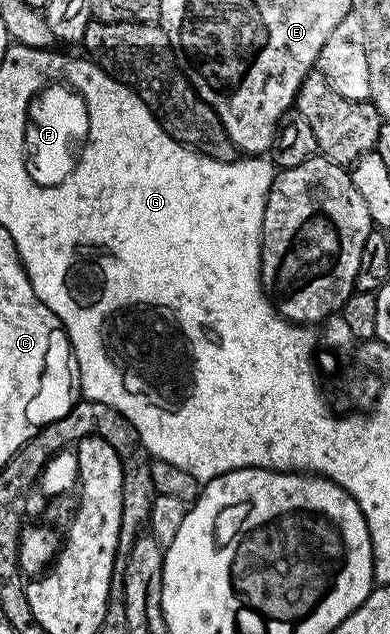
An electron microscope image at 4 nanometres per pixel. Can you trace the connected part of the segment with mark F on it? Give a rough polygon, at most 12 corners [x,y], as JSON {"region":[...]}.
{"region":[[67,77],[28,94],[19,167],[62,184],[86,155],[88,94]]}

